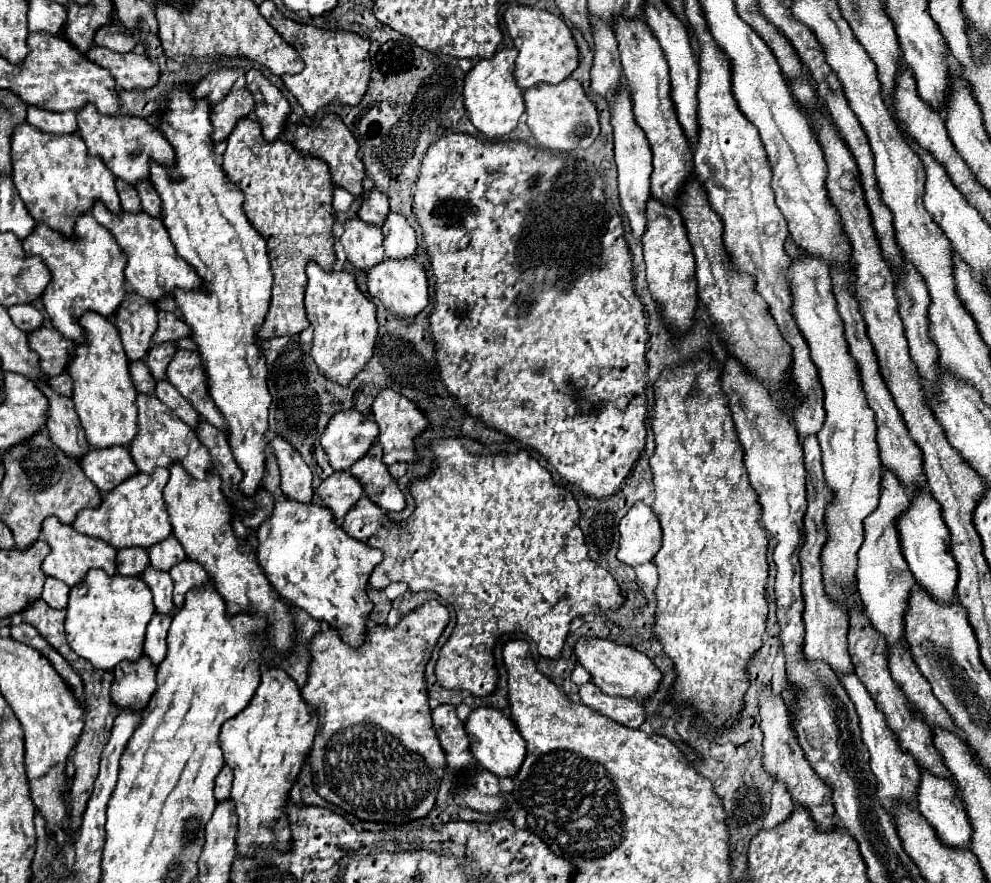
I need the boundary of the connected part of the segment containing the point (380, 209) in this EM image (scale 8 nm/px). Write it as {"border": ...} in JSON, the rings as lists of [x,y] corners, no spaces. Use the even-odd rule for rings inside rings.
{"border":[[[368,187],[362,195],[358,217],[364,219],[366,223],[380,225],[380,223],[384,223],[388,211],[390,211],[390,207],[388,207],[384,191],[380,191],[378,187]]]}

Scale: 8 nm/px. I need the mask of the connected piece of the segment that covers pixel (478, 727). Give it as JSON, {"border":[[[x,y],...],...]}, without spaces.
{"border":[[[494,707],[472,709],[468,721],[464,723],[464,729],[470,739],[470,753],[474,759],[478,759],[480,767],[492,771],[494,775],[506,775],[506,777],[512,777],[520,769],[520,763],[524,761],[526,743],[518,733],[516,725],[500,709]]]}

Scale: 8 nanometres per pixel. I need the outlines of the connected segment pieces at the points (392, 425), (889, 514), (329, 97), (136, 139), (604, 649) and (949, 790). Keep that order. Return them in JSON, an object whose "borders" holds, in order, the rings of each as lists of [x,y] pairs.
{"borders":[[[[382,389],[374,403],[372,403],[372,415],[374,415],[374,421],[376,425],[380,427],[380,435],[378,435],[378,441],[384,449],[384,455],[382,455],[382,461],[386,465],[392,465],[396,461],[406,461],[406,463],[412,463],[416,459],[414,455],[414,437],[420,435],[426,427],[428,427],[428,419],[426,415],[416,407],[416,403],[412,403],[410,399],[406,399],[404,395],[396,393],[394,389]]],[[[884,471],[880,505],[864,519],[864,543],[858,551],[858,593],[872,627],[886,639],[886,655],[904,635],[902,617],[906,611],[906,599],[916,583],[904,563],[904,557],[900,557],[900,543],[896,543],[896,531],[892,531],[892,519],[904,511],[904,503],[908,503],[908,499],[904,499],[904,491],[900,491],[900,481],[890,471]]],[[[264,1],[260,7],[260,15],[300,53],[304,59],[304,71],[298,75],[282,75],[282,81],[286,89],[298,99],[302,109],[308,117],[314,117],[314,113],[332,103],[340,101],[344,105],[358,105],[362,95],[368,89],[370,81],[370,41],[350,33],[350,31],[332,31],[332,29],[320,29],[314,25],[300,25],[288,17],[284,17],[272,1]]],[[[86,103],[82,109],[78,109],[76,119],[78,119],[78,133],[84,139],[88,151],[92,155],[100,155],[102,161],[106,163],[106,167],[116,177],[126,179],[132,185],[136,183],[134,187],[136,187],[138,197],[142,201],[142,209],[148,211],[148,215],[158,217],[160,215],[160,199],[156,195],[156,189],[148,181],[148,177],[150,177],[148,159],[156,159],[160,163],[172,163],[174,151],[172,151],[172,145],[164,139],[164,135],[160,135],[160,131],[142,117],[134,117],[134,115],[100,115],[98,109],[92,103]]],[[[580,637],[574,647],[574,655],[576,655],[578,663],[592,675],[592,683],[596,683],[608,695],[644,701],[646,697],[650,697],[656,691],[658,681],[662,677],[660,669],[644,653],[636,651],[630,645],[620,645],[610,639]]],[[[922,771],[922,783],[920,783],[920,797],[918,797],[918,811],[926,817],[926,821],[936,831],[936,837],[942,845],[952,849],[968,849],[972,839],[972,825],[964,811],[964,803],[960,795],[956,795],[954,783],[948,783],[948,779],[932,779],[932,775],[924,775]]]]}

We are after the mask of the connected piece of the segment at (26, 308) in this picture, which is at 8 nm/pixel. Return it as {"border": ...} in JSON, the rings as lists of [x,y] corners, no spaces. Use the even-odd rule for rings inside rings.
{"border":[[[30,303],[28,305],[12,305],[8,309],[8,313],[10,313],[14,325],[18,329],[22,329],[24,333],[32,333],[36,327],[42,325],[40,311],[34,305],[30,305]]]}

